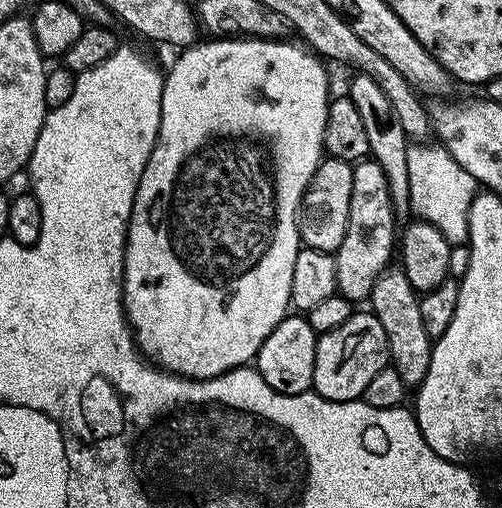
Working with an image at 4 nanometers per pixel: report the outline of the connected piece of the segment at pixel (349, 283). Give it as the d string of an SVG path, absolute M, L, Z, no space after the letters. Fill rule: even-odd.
M367 157L353 164L352 209L348 209L348 233L340 249L333 252L336 261L337 294L351 301L369 300L372 285L387 270L390 254L396 251L396 231L394 235L394 210L392 197L388 193L388 177L377 160Z

